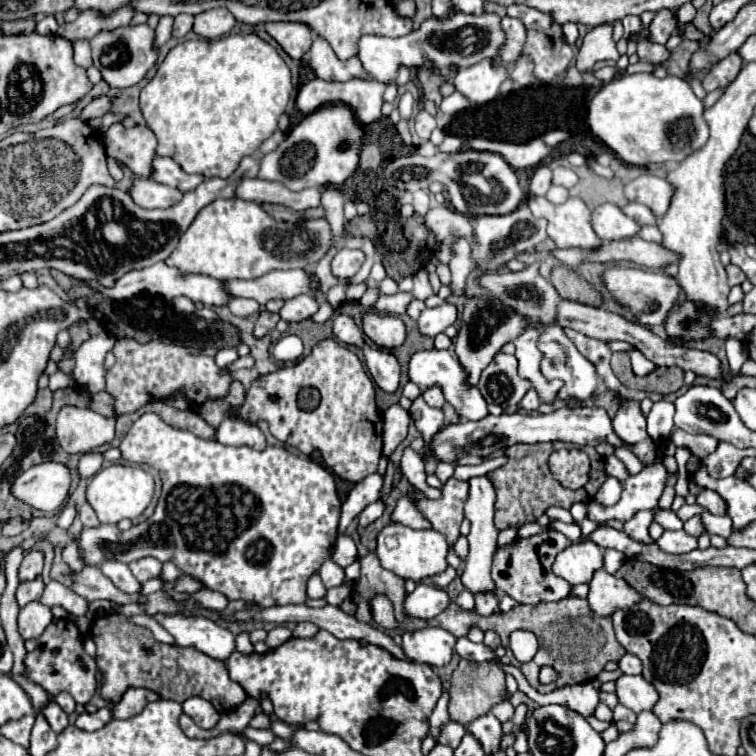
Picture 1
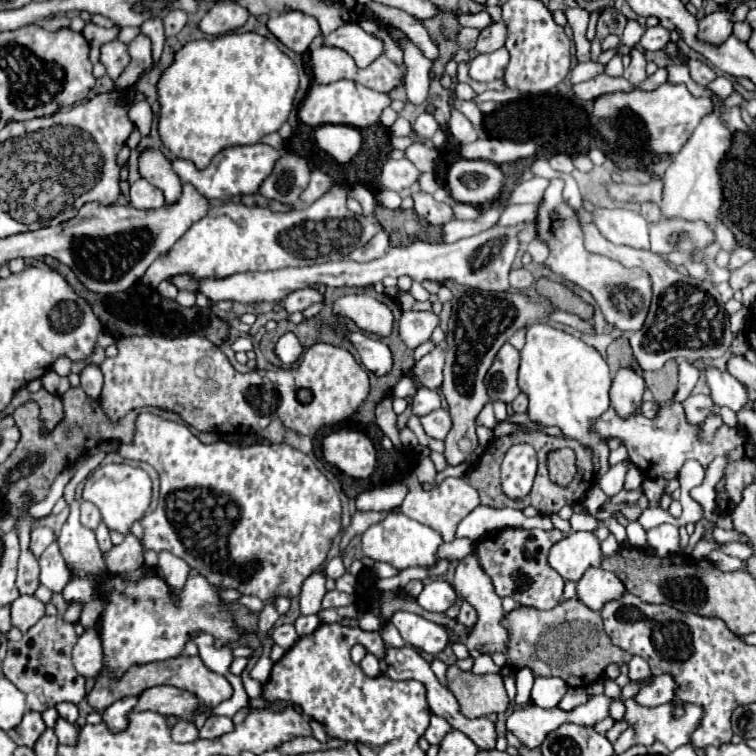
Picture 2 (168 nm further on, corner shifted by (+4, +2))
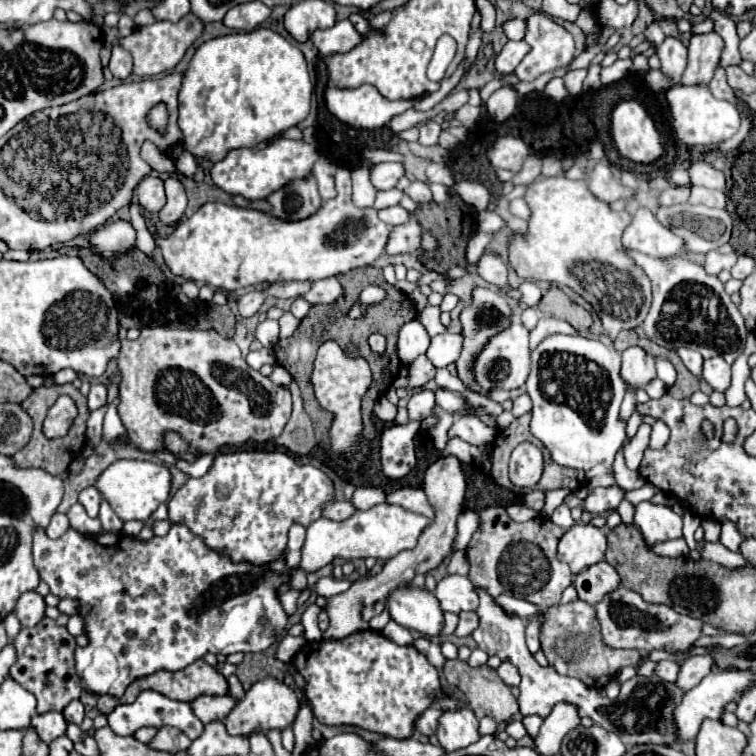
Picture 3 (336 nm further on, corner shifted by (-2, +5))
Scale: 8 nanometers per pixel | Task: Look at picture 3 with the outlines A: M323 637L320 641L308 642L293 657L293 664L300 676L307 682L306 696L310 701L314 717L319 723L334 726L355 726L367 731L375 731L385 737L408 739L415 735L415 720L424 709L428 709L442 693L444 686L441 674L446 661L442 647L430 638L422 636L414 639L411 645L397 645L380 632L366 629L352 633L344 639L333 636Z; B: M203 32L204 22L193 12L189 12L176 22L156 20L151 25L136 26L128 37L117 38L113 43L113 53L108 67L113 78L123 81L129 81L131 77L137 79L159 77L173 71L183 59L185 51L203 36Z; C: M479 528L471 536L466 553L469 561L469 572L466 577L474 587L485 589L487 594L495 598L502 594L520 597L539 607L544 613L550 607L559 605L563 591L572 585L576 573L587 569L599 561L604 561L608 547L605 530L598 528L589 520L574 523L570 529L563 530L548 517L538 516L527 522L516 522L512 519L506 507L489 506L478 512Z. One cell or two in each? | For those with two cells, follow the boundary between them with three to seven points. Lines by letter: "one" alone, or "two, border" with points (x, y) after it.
A: two, border (411, 644), (426, 658), (440, 673)
B: two, border (115, 42), (119, 43), (129, 53), (132, 60), (131, 73), (133, 76)
C: two, border (565, 530), (558, 541), (556, 556), (574, 574)

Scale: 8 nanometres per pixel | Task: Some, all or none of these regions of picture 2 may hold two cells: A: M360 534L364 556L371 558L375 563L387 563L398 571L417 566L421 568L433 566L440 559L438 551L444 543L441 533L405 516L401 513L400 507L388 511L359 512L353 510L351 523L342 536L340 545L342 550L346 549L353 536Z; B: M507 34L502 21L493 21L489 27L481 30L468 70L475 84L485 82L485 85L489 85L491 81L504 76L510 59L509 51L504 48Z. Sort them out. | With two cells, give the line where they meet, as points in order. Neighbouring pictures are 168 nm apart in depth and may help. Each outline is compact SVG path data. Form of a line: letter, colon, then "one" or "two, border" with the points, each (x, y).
A: two, border (400, 513), (389, 513), (379, 523), (374, 523), (361, 534)
B: two, border (503, 48), (499, 47), (489, 52), (478, 52), (475, 54)

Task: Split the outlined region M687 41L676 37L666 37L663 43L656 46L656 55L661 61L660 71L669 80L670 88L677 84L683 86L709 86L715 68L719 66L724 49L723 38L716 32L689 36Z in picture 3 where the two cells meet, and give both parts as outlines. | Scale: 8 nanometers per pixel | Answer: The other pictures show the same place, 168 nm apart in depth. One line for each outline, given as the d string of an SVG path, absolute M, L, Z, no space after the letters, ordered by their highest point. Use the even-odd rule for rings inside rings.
M716 32L689 36L688 64L680 84L683 86L709 86L715 68L719 66L724 49L723 38Z
M666 37L656 46L656 55L661 61L660 71L669 80L670 88L680 84L688 64L688 46L676 37Z

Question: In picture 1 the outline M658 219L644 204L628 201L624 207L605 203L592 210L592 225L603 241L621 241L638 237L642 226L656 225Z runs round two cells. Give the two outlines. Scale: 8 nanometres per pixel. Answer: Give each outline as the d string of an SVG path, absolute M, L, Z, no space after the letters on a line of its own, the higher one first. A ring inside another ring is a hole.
M628 201L628 204L622 207L622 211L629 218L638 222L640 226L656 225L656 222L658 222L658 219L653 215L653 211L640 202Z
M605 203L592 210L592 225L595 233L603 241L621 241L638 237L642 226L629 218L616 204Z

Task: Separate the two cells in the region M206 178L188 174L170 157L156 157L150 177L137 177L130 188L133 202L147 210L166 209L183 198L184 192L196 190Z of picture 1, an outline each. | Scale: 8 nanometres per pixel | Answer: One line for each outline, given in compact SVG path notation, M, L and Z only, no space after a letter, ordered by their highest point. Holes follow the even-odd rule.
M156 157L152 163L151 179L160 184L171 186L180 192L196 190L206 178L201 174L188 174L170 157Z
M137 177L130 189L133 202L147 210L166 209L183 198L183 192L155 182L151 177Z

